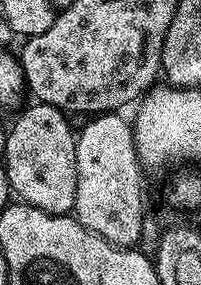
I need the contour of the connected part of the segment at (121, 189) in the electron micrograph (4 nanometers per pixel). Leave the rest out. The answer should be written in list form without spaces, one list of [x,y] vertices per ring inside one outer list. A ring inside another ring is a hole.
[[[117,112],[90,117],[82,130],[76,131],[77,187],[72,213],[95,236],[103,236],[116,246],[133,248],[138,245],[143,230],[145,186],[141,183],[143,167],[137,149],[130,119],[120,118]]]

